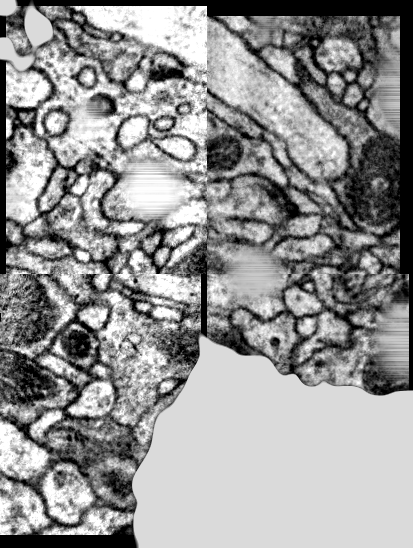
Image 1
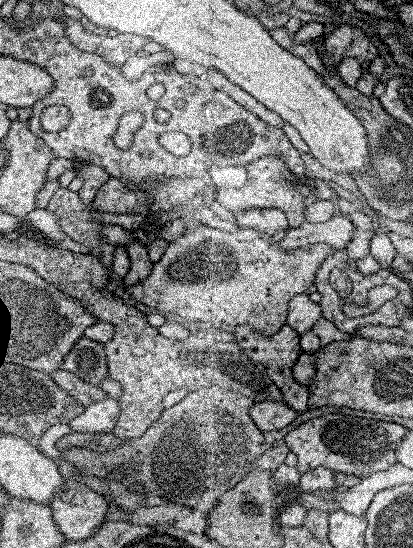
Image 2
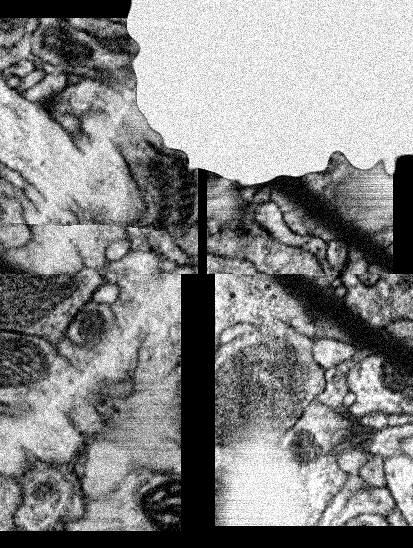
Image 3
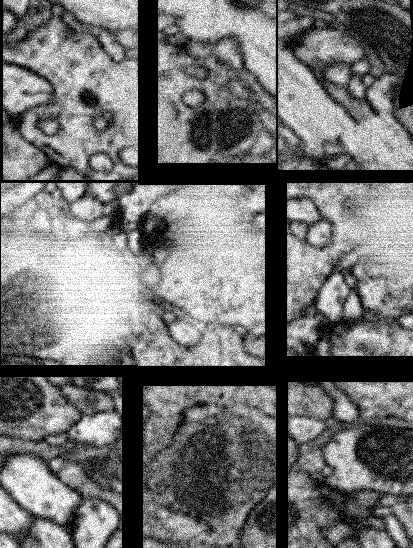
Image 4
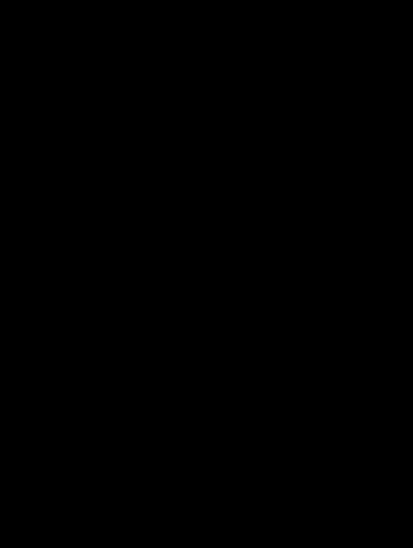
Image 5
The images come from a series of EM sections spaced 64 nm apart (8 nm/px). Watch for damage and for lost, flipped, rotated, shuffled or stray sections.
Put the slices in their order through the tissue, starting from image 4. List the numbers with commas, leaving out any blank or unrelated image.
4, 3, 2, 1

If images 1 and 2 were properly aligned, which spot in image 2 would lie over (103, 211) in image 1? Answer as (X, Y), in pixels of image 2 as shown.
(98, 206)

